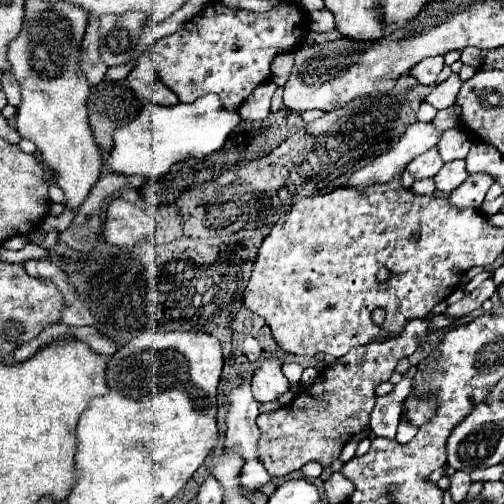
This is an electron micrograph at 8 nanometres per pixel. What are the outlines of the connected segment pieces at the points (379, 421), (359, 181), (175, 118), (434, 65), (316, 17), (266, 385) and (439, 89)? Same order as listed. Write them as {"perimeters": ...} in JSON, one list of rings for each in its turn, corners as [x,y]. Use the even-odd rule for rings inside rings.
{"perimeters":[[[[404,376],[404,380],[398,382],[388,396],[376,398],[374,410],[370,414],[372,434],[384,436],[384,438],[394,438],[396,436],[396,428],[398,428],[400,414],[402,414],[402,404],[404,404],[404,400],[410,392],[410,386],[412,386],[410,376]]],[[[416,122],[412,126],[408,126],[408,130],[402,134],[400,142],[386,154],[378,156],[370,166],[354,172],[346,186],[356,188],[356,190],[366,190],[368,186],[376,184],[376,182],[388,182],[394,176],[400,176],[404,172],[404,168],[408,166],[408,162],[430,150],[432,146],[438,144],[442,136],[442,130],[434,128],[432,122]]],[[[206,94],[192,104],[182,102],[176,106],[146,104],[136,120],[114,130],[114,148],[106,164],[118,174],[160,178],[170,170],[172,164],[180,160],[186,158],[202,160],[218,152],[238,122],[240,122],[238,112],[224,110],[216,94]]],[[[432,56],[432,58],[424,58],[422,62],[418,62],[412,70],[410,70],[410,74],[418,80],[418,82],[422,82],[422,84],[436,84],[436,78],[438,78],[438,74],[442,72],[442,68],[444,68],[444,58],[442,56]]],[[[326,8],[308,14],[308,28],[312,32],[330,32],[334,30],[334,14]]],[[[264,358],[252,378],[252,394],[256,402],[264,404],[270,400],[278,400],[284,392],[288,392],[288,380],[282,374],[280,358]]],[[[450,74],[448,80],[444,80],[444,82],[434,86],[434,90],[424,98],[424,102],[432,104],[438,110],[444,110],[444,108],[448,108],[448,106],[452,106],[456,102],[460,86],[462,86],[460,76],[458,74]]]]}

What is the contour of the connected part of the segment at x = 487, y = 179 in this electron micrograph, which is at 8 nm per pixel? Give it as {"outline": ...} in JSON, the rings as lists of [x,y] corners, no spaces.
{"outline":[[[470,174],[468,180],[452,190],[448,196],[448,202],[456,208],[480,208],[482,200],[488,192],[488,188],[494,184],[494,178],[490,174]]]}

